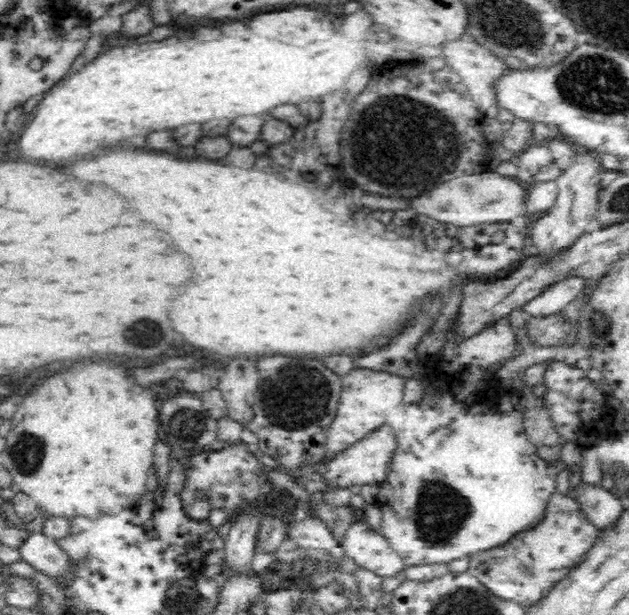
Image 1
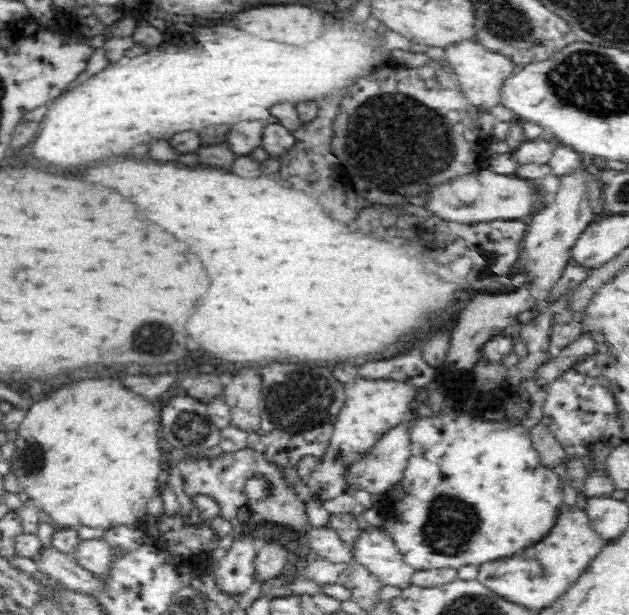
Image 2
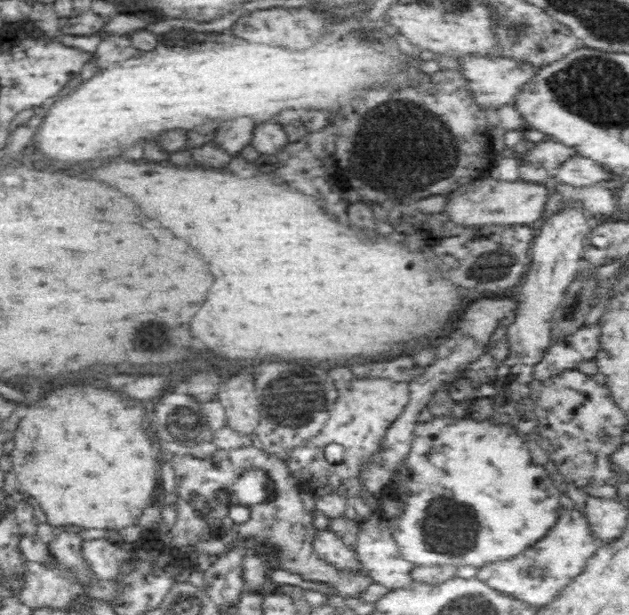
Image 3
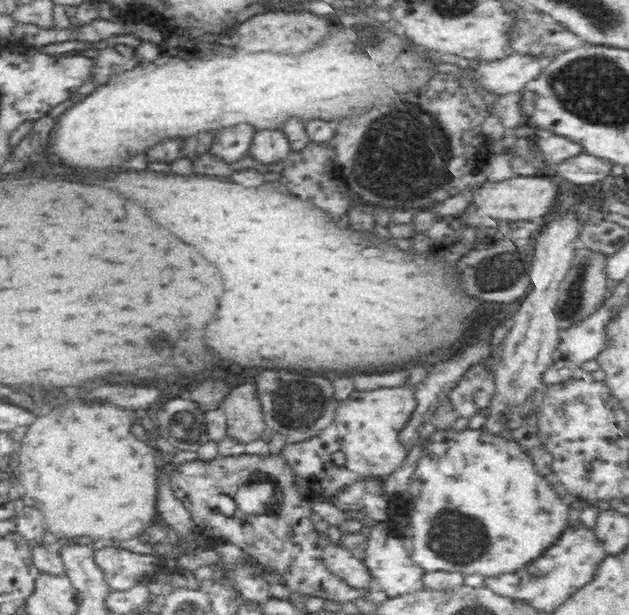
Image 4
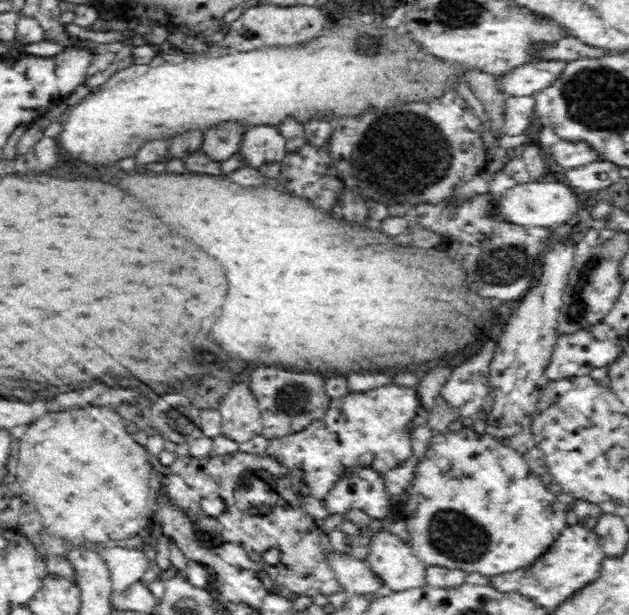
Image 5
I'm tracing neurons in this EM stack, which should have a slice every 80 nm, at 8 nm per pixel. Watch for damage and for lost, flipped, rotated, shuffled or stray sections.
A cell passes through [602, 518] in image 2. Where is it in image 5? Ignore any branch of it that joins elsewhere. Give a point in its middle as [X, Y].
[611, 528]

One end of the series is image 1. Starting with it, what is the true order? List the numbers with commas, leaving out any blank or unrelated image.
1, 2, 3, 4, 5

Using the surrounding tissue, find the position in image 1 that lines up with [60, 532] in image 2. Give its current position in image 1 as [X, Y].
[55, 528]

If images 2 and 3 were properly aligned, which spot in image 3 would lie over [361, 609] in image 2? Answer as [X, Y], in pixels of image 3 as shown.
[356, 605]

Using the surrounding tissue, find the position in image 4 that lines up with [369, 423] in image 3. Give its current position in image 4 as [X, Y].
[372, 428]

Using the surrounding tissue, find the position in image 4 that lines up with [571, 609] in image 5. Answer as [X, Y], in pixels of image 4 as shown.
[574, 614]

